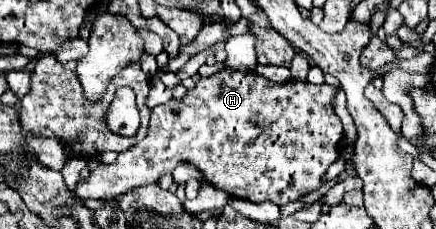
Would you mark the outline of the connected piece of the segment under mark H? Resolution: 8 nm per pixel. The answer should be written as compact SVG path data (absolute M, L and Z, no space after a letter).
M222 68L222 70L216 72L214 76L200 78L200 80L196 82L196 86L194 86L192 90L188 90L186 96L184 96L180 102L178 102L176 98L170 98L170 102L154 107L154 110L151 110L149 129L146 138L144 138L142 142L134 144L130 150L120 152L114 164L98 164L98 166L90 172L90 178L80 180L80 182L76 184L76 188L74 188L72 194L74 194L76 198L80 198L80 200L86 200L86 198L116 198L118 194L124 194L124 192L128 192L128 190L132 190L132 188L136 188L136 186L142 186L142 184L156 184L156 182L160 180L162 174L172 172L180 162L190 162L190 164L194 164L194 166L202 172L202 176L206 178L208 184L212 184L212 186L218 188L218 190L224 190L224 192L230 194L232 198L242 198L242 200L248 200L248 202L254 202L254 204L260 204L260 202L266 202L266 200L270 200L270 202L274 202L274 204L278 204L278 206L280 206L280 204L288 204L288 202L292 202L292 200L298 200L298 198L306 196L306 194L312 192L312 190L318 190L318 188L326 182L324 174L326 174L328 166L338 158L338 142L342 140L344 132L342 132L342 122L340 122L340 118L336 116L336 112L334 112L334 108L332 108L332 102L330 102L332 96L334 96L336 92L338 92L338 88L328 86L328 84L314 86L314 84L310 84L310 82L294 82L294 80L276 84L276 82L266 80L264 76L260 76L260 74L256 74L256 72L250 72L250 70L248 70L248 72L240 72L240 70L232 70L232 68Z

